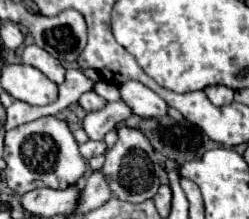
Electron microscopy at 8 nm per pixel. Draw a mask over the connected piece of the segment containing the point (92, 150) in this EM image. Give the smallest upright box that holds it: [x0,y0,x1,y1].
[80,141,106,159]

